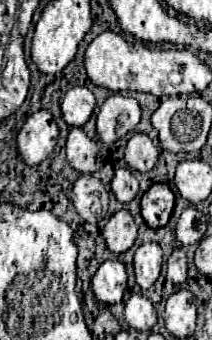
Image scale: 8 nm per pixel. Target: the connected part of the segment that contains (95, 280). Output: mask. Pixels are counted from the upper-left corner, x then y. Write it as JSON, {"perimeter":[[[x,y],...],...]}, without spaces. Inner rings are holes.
{"perimeter":[[[106,260],[92,276],[92,292],[100,304],[122,302],[126,290],[126,270],[118,260]]]}

